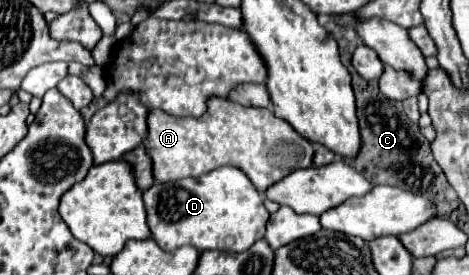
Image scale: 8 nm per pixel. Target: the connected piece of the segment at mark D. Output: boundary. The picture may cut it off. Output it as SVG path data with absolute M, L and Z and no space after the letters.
M221 166L199 178L183 178L177 182L153 184L149 190L143 192L143 202L145 202L145 210L147 210L147 224L149 224L151 236L165 252L171 252L183 244L231 246L233 250L221 250L221 252L243 252L253 242L263 238L265 222L269 218L269 212L263 204L263 194L257 192L253 188L251 180L239 168L233 168L233 166Z

